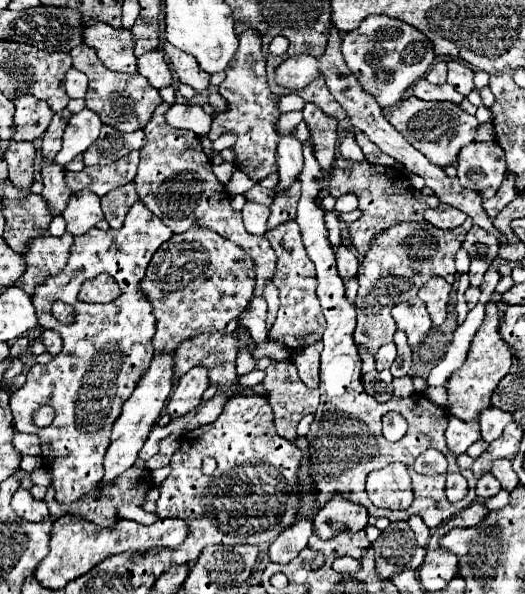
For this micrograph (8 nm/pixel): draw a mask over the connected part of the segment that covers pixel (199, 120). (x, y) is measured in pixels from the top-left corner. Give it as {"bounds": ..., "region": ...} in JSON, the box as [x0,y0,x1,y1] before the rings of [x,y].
{"bounds":[165,105,211,137],"region":[[[171,105],[165,113],[165,121],[175,129],[195,131],[199,137],[205,137],[211,129],[211,115],[207,115],[199,105]]]}

